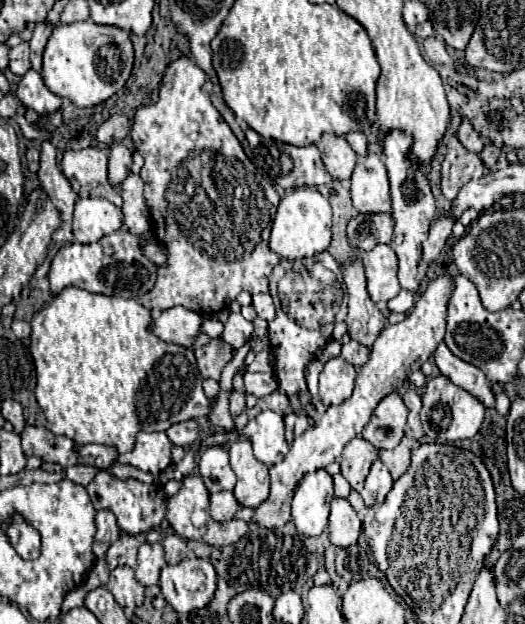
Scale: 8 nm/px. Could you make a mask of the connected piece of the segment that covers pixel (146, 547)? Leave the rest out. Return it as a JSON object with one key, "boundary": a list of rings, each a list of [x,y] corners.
{"boundary":[[[143,543],[139,547],[139,565],[135,569],[137,581],[143,587],[157,585],[159,583],[159,573],[165,567],[165,557],[163,557],[163,545],[161,543]]]}

